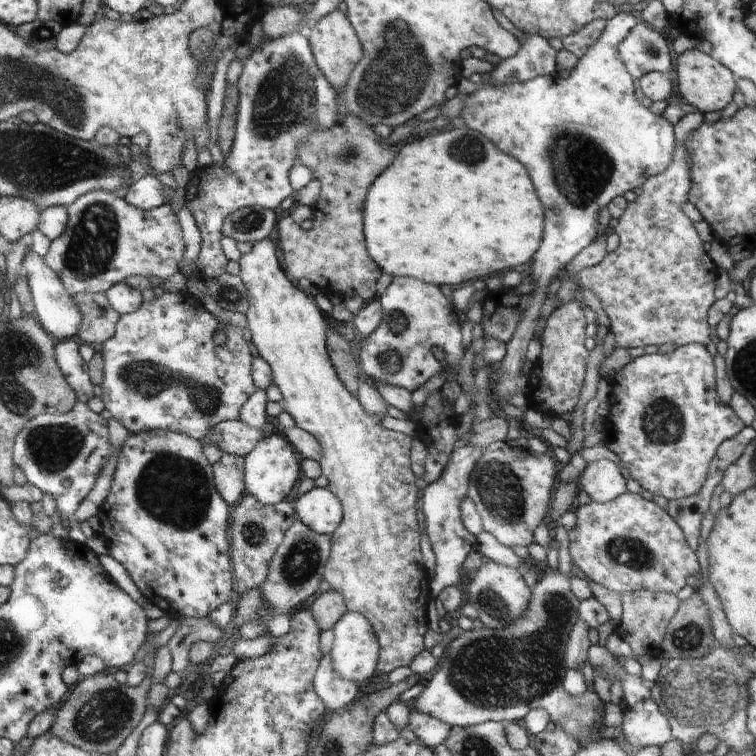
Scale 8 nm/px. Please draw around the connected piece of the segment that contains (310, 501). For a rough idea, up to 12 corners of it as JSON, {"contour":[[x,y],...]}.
{"contour":[[314,487],[295,500],[298,518],[334,534],[344,518],[340,498]]}

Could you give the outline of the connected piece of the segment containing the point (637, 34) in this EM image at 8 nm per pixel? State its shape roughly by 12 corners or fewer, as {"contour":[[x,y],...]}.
{"contour":[[643,20],[622,40],[634,80],[673,77],[666,38]]}

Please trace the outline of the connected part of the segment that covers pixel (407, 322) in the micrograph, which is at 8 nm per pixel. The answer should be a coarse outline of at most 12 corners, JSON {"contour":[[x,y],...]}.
{"contour":[[393,277],[361,340],[362,378],[412,393],[462,332],[440,287]]}

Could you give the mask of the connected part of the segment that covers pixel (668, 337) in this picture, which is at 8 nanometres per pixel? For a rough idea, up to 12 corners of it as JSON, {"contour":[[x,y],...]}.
{"contour":[[697,110],[576,277],[614,348],[717,342],[718,267],[686,216]]}

